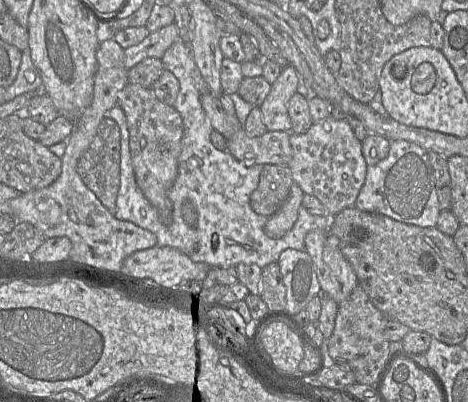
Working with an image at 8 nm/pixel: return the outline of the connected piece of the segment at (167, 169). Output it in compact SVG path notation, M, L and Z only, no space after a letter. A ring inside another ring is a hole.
M128 83L118 93L117 105L123 109L127 119L136 183L157 210L160 220L169 225L173 214L169 190L178 173L178 158L184 133L183 119L174 107L162 103L150 89L138 84Z

